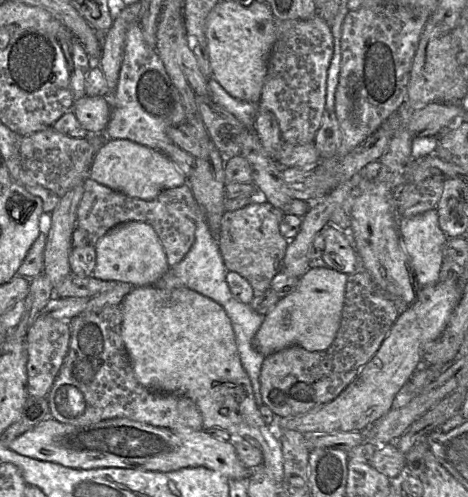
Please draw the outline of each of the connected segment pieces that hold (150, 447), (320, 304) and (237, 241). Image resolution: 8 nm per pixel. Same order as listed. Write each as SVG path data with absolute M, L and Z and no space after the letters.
M48 418L8 444L8 448L18 454L61 464L74 469L96 468L129 468L158 472L172 472L183 468L204 467L225 475L230 480L247 481L251 471L247 469L236 453L234 439L221 441L212 437L206 430L194 431L189 428L156 427L147 423L113 418L100 421L88 426L72 426Z
M330 267L310 268L296 289L279 300L253 338L253 347L268 357L292 346L309 352L328 349L340 327L348 275Z
M265 199L235 211L226 211L221 222L219 248L229 271L244 277L256 294L270 289L273 278L282 271L289 242L280 232L285 213Z

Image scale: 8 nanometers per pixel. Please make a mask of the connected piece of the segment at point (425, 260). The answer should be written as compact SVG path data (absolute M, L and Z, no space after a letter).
M436 208L413 217L399 217L398 229L420 287L439 282L448 236L439 226Z

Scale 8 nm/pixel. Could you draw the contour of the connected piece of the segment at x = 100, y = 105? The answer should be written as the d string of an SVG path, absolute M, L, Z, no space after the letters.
M84 96L74 101L72 112L90 136L105 134L110 119L110 104L106 97Z

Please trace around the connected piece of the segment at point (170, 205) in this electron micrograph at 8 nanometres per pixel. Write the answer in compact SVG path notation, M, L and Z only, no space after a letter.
M89 177L84 181L83 195L77 209L77 228L87 232L89 244L95 244L118 225L128 222L149 224L156 232L169 267L180 263L195 241L200 206L188 183L161 192L153 200L140 200L114 191Z

